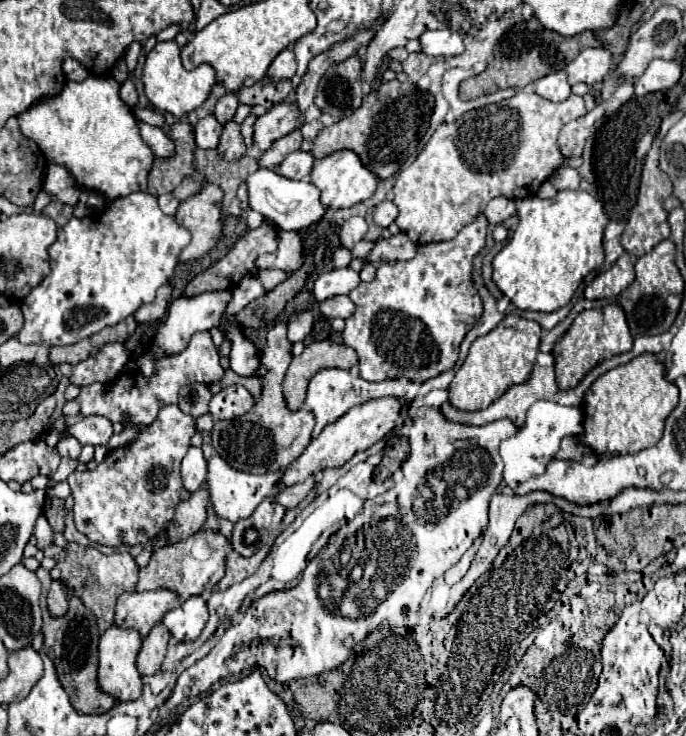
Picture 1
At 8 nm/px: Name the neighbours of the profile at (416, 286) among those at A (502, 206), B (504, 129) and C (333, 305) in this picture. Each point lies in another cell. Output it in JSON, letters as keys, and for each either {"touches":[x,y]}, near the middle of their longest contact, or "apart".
{"A":{"touches":[485,218]},"B":{"touches":[454,236]},"C":{"touches":[354,306]}}

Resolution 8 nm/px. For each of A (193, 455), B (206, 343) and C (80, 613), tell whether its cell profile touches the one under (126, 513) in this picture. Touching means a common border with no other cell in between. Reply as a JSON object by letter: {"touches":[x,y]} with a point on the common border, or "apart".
{"A":{"touches":[180,467]},"B":{"touches":[159,411]},"C":"apart"}

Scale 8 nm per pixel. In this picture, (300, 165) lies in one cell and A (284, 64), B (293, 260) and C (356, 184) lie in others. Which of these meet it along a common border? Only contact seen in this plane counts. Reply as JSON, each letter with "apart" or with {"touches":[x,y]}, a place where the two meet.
{"A":"apart","B":"apart","C":{"touches":[311,169]}}

